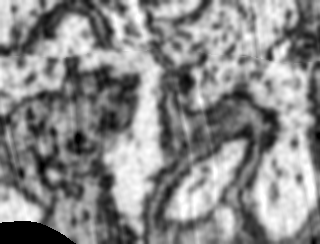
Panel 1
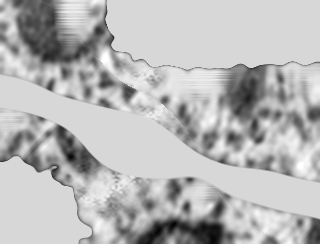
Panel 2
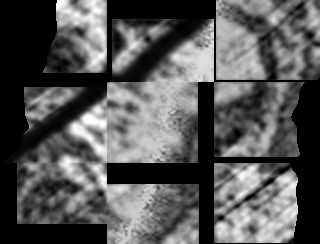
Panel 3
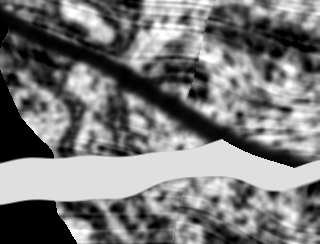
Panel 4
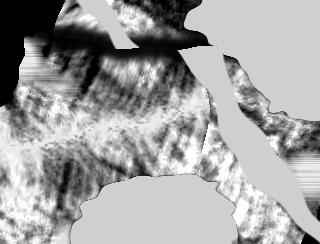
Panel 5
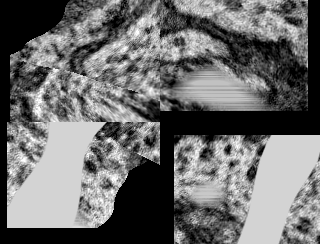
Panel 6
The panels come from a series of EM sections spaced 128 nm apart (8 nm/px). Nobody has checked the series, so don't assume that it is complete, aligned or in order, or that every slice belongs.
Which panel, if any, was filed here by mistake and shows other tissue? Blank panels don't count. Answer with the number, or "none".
5

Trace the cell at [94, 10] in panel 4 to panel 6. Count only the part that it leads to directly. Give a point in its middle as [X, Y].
[193, 44]

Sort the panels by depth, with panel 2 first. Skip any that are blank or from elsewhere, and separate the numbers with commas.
2, 1, 3, 6, 4

